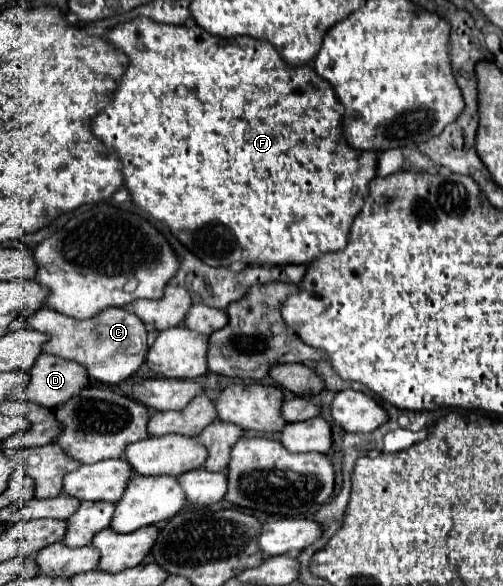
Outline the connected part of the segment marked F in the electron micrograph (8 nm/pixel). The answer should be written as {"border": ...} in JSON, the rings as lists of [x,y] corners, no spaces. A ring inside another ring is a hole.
{"border":[[[134,18],[116,24],[108,30],[106,40],[128,56],[124,74],[116,80],[112,102],[92,118],[90,130],[100,138],[122,162],[124,188],[128,188],[132,202],[138,210],[146,212],[150,220],[168,226],[172,236],[180,240],[192,254],[196,254],[208,266],[230,266],[232,262],[244,264],[308,264],[326,252],[336,252],[346,246],[348,230],[354,216],[360,212],[370,180],[376,176],[376,152],[358,152],[342,138],[340,120],[344,114],[342,104],[336,100],[332,86],[314,74],[312,66],[290,66],[286,64],[272,44],[258,42],[250,36],[220,38],[212,36],[200,26],[168,26],[158,24],[150,18]]]}

